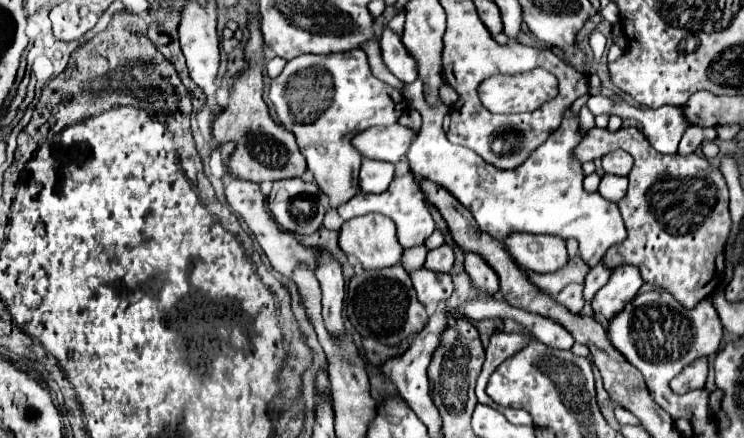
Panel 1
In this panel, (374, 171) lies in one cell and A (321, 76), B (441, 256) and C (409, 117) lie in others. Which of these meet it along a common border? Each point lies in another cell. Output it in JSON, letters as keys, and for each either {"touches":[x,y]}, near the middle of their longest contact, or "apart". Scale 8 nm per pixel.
{"A":{"touches":[358,174]},"B":"apart","C":"apart"}

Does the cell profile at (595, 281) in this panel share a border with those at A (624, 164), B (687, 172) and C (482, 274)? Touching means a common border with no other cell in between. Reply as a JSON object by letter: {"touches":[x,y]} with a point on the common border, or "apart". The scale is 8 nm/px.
{"A":"apart","B":{"touches":[606,266]},"C":"apart"}

